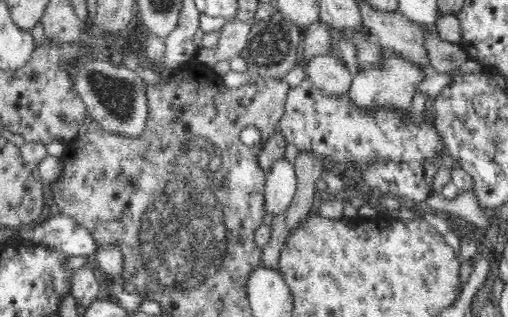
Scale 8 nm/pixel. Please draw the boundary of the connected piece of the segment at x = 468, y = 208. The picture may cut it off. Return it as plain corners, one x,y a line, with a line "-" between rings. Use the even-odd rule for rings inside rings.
459,191
459,195
455,199
435,199
435,195
442,195
441,193
431,194
426,199
429,210
435,213
438,210
439,214
453,213
457,217
465,219
467,223
479,227
479,229
489,229
491,217
485,213
483,204
480,204
476,193
473,191

